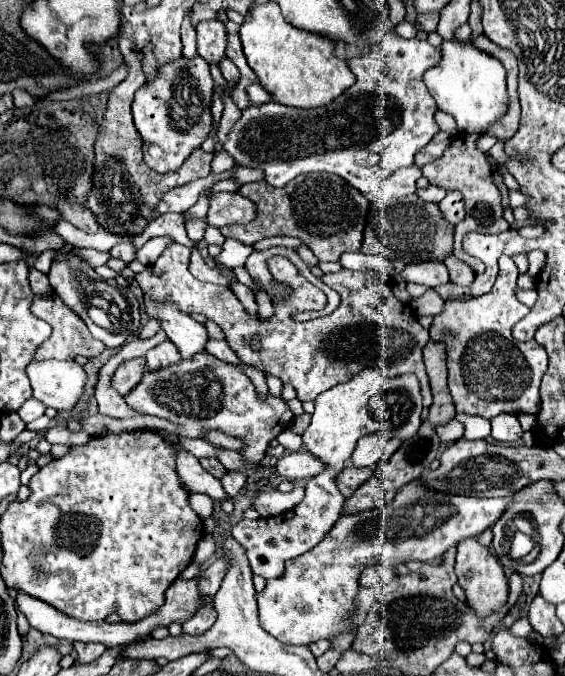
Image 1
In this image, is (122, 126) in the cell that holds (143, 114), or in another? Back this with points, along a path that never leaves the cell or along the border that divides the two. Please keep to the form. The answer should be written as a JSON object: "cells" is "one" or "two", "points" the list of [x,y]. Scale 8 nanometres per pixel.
{"cells":"two","points":[[148,82],[145,83],[136,92],[131,107],[134,126],[136,127],[136,130],[138,130],[138,134],[140,134],[143,142],[143,160]]}

